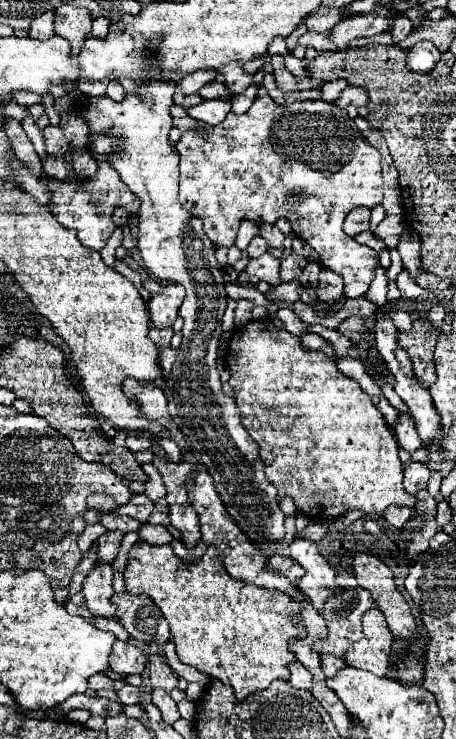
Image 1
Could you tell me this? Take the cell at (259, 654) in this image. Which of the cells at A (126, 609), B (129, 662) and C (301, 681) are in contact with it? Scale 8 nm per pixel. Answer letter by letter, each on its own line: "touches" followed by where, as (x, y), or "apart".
A: touches (156, 606)
B: apart
C: touches (288, 668)

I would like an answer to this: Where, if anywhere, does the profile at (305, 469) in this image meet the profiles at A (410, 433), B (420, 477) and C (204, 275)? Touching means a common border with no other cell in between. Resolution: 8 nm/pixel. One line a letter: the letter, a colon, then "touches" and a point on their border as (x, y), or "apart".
A: touches (395, 436)
B: touches (403, 484)
C: touches (257, 448)

